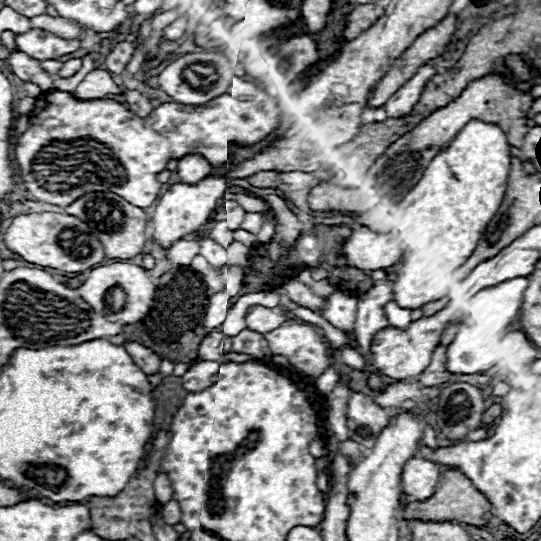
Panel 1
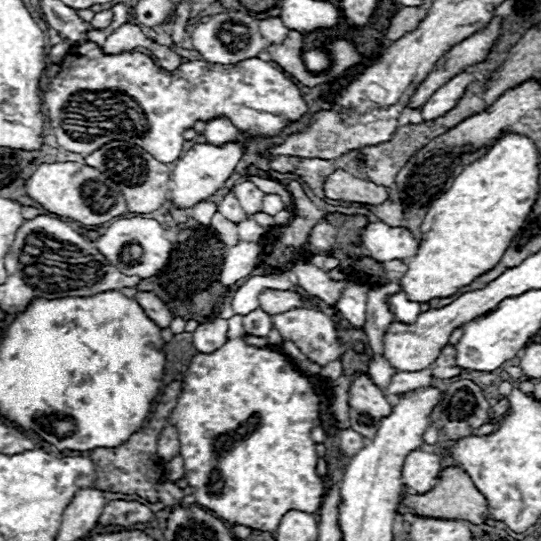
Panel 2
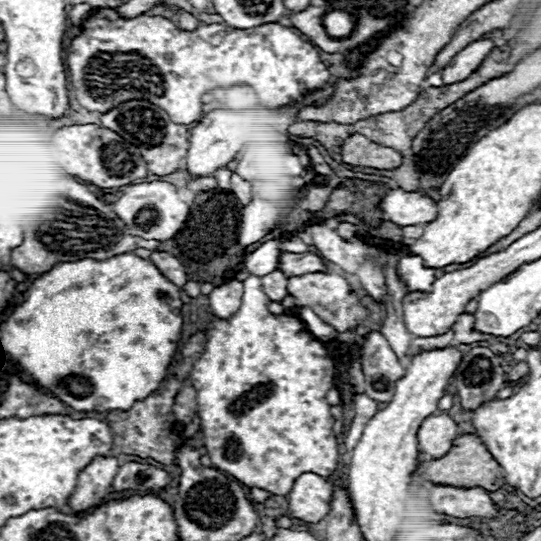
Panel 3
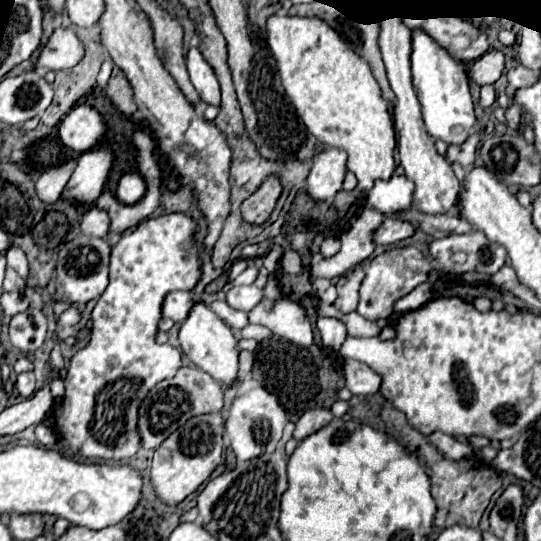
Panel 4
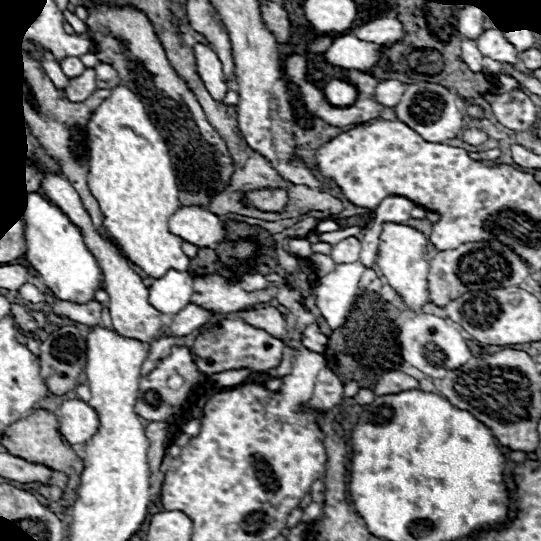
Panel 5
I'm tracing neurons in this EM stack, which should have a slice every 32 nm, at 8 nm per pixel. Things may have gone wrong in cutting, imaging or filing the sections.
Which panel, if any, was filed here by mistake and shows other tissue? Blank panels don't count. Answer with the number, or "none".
none

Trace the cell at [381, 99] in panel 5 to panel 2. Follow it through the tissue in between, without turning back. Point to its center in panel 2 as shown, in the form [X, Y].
[274, 32]

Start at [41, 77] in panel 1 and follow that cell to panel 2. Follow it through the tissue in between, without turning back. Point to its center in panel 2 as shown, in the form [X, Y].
[62, 19]

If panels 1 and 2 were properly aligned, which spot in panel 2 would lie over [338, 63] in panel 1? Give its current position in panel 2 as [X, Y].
[376, 64]

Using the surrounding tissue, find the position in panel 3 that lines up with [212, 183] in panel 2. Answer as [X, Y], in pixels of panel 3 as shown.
[230, 146]

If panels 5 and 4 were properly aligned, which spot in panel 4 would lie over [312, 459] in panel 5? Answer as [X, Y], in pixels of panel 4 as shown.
[422, 413]

